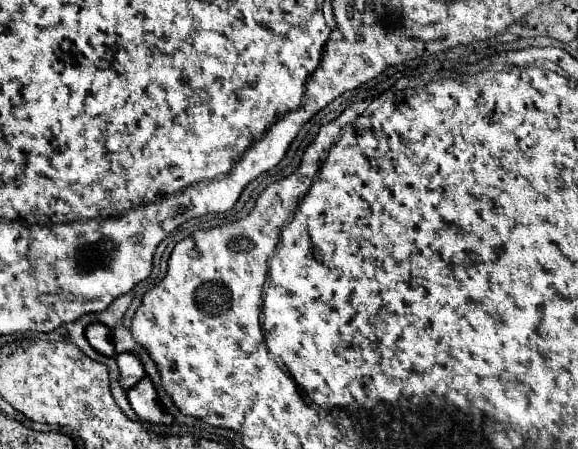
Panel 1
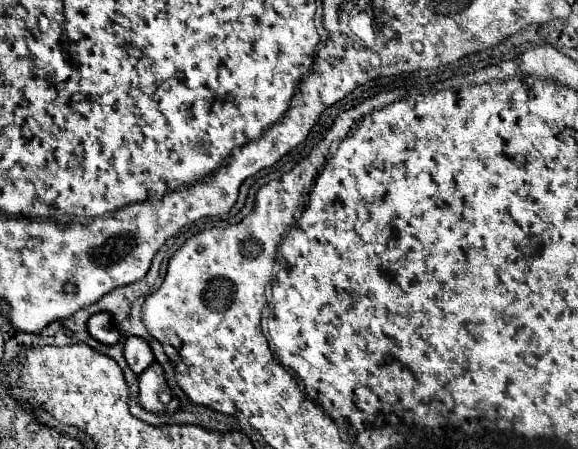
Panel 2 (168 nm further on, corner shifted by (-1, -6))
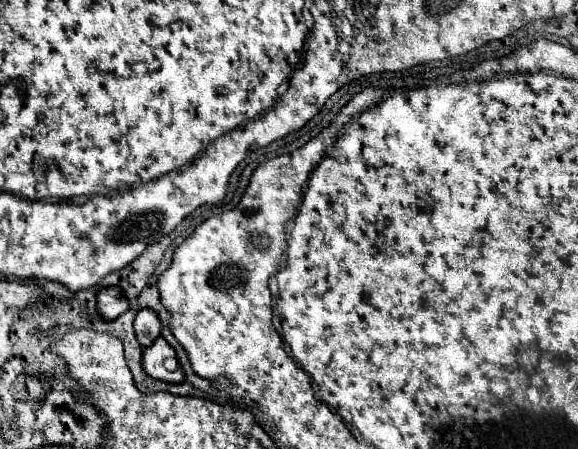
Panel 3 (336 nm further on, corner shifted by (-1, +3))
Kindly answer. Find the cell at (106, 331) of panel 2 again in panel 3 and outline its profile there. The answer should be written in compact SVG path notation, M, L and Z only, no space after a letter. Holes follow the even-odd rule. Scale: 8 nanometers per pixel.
M102 288L98 292L96 310L104 316L104 320L116 320L120 314L128 310L128 300L124 298L120 288Z

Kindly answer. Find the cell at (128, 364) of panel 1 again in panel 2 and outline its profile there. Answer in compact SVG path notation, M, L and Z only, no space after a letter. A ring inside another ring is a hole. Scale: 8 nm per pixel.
M130 337L124 343L124 357L130 365L130 369L140 375L146 367L150 367L154 363L154 353L150 349L150 345L146 343L146 339L140 337Z

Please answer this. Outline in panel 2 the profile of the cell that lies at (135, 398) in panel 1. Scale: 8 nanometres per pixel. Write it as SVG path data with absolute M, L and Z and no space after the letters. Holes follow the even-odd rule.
M154 361L148 369L144 369L140 373L138 379L140 379L140 405L144 409L156 411L156 413L164 413L164 411L172 413L172 411L176 411L180 407L180 401L176 397L172 397L168 405L164 405L160 401L160 393L164 389L168 389L166 379L164 379L164 369L162 369L160 363Z

